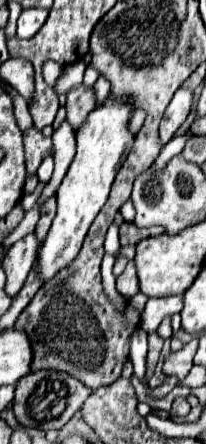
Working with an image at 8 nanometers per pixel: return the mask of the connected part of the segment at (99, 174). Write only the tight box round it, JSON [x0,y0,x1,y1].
[35,98,133,284]

